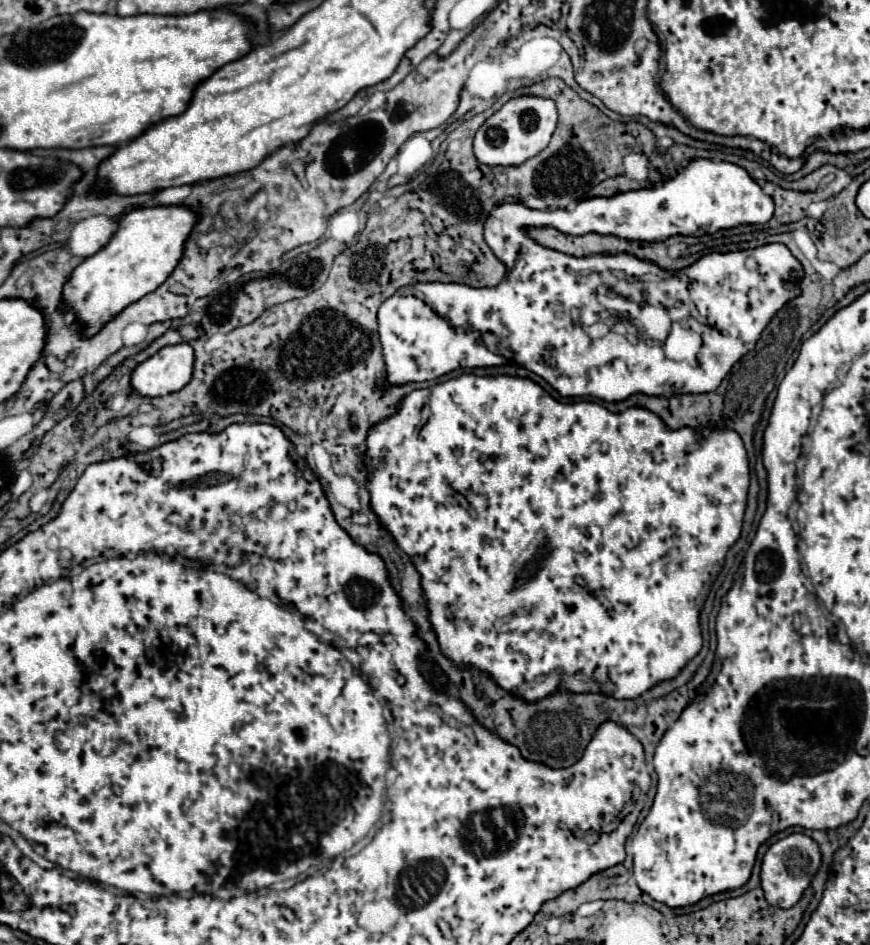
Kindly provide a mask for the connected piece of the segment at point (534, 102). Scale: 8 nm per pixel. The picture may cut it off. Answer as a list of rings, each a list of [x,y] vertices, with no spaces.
[[[536,95],[514,97],[482,123],[482,127],[474,137],[474,155],[480,163],[490,167],[520,165],[548,147],[556,123],[558,123],[558,111],[552,99]]]

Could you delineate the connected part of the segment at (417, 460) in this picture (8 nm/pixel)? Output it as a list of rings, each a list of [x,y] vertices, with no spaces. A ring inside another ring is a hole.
[[[462,375],[462,377],[456,377],[456,379],[450,379],[446,383],[440,383],[436,387],[430,387],[430,389],[418,389],[418,391],[412,391],[408,397],[402,399],[400,403],[400,411],[398,415],[370,427],[370,433],[368,433],[368,453],[366,453],[366,459],[368,459],[368,465],[370,465],[370,481],[368,481],[368,491],[370,491],[370,503],[372,503],[372,509],[376,511],[378,519],[386,525],[386,529],[394,535],[398,547],[410,555],[416,563],[416,569],[420,571],[422,575],[422,589],[424,589],[424,597],[426,597],[426,603],[428,603],[428,609],[430,609],[430,623],[438,635],[438,641],[440,641],[440,649],[444,655],[448,655],[452,661],[456,661],[458,665],[474,665],[482,671],[486,671],[500,687],[518,693],[520,697],[528,699],[528,701],[536,701],[536,699],[542,699],[546,695],[550,695],[552,691],[556,691],[558,687],[558,673],[562,675],[562,685],[570,691],[602,691],[606,695],[612,695],[616,699],[634,699],[638,695],[642,695],[646,689],[650,689],[652,685],[656,685],[658,681],[662,679],[670,679],[674,677],[684,665],[686,661],[690,661],[702,647],[702,637],[700,637],[700,623],[698,623],[698,611],[710,591],[710,585],[716,577],[716,573],[720,571],[722,567],[722,561],[724,561],[724,555],[726,551],[730,549],[730,545],[738,539],[740,535],[740,527],[742,527],[742,517],[744,517],[744,509],[746,509],[746,493],[748,493],[748,481],[750,481],[750,475],[748,475],[748,459],[746,459],[746,449],[744,449],[744,443],[742,439],[738,437],[738,433],[732,433],[732,431],[720,431],[720,429],[714,429],[710,433],[712,437],[708,439],[700,439],[700,437],[692,437],[692,429],[680,429],[680,431],[668,431],[662,423],[660,417],[656,417],[654,413],[646,411],[646,409],[628,409],[626,413],[622,415],[614,415],[610,411],[606,411],[604,407],[596,405],[596,403],[588,403],[588,401],[582,401],[582,403],[558,403],[556,399],[552,399],[540,385],[536,385],[534,381],[530,379],[520,379],[520,377],[508,377],[508,375],[500,375],[500,377],[476,377],[476,375]],[[528,617],[542,617],[540,627],[532,627],[532,629],[538,629],[538,631],[518,631],[516,629],[516,623],[520,621],[528,621]]]

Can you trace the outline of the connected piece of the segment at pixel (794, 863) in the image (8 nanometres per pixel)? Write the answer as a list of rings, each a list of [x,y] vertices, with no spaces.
[[[792,833],[774,845],[770,845],[762,857],[762,871],[760,871],[760,883],[766,895],[766,901],[772,907],[790,909],[804,893],[804,889],[810,885],[812,875],[820,867],[820,849],[814,839],[802,833]]]

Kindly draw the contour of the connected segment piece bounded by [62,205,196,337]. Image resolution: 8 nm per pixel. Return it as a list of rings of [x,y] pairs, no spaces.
[[[168,205],[152,209],[132,209],[120,221],[118,231],[108,245],[84,259],[64,285],[64,309],[76,311],[76,321],[86,327],[86,335],[94,335],[106,321],[130,303],[158,289],[180,263],[184,241],[196,225],[196,211],[188,205]]]

